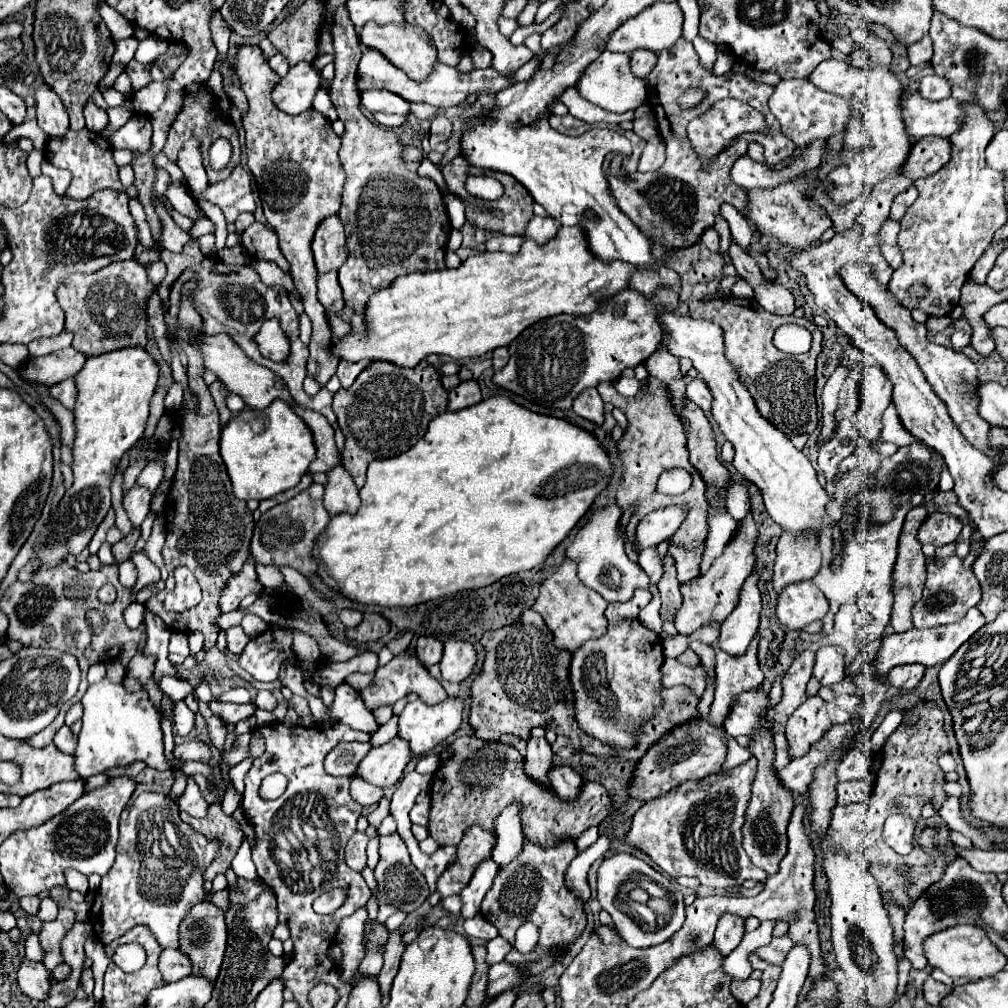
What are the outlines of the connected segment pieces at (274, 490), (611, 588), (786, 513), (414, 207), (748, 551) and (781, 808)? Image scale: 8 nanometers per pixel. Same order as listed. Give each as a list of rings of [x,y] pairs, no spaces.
[[[275,400],[263,412],[255,412],[251,408],[241,410],[223,428],[219,446],[233,484],[233,494],[241,500],[267,500],[283,490],[293,488],[299,484],[301,476],[315,458],[311,430],[283,400]]]
[[[615,502],[593,512],[565,552],[567,558],[577,562],[577,576],[589,588],[597,590],[607,602],[627,602],[637,588],[649,586],[649,576],[643,572],[643,568],[639,568],[639,564],[631,562],[625,552],[625,540],[621,536],[621,514],[623,510]]]
[[[661,306],[657,308],[657,318],[663,326],[663,342],[667,352],[675,358],[689,358],[699,378],[707,384],[713,396],[711,414],[725,438],[735,446],[733,466],[743,478],[759,486],[769,516],[785,532],[791,532],[795,536],[813,534],[815,538],[821,538],[827,526],[835,526],[835,522],[825,512],[831,496],[827,496],[827,492],[819,486],[817,472],[807,456],[799,452],[781,430],[777,430],[759,414],[753,396],[739,380],[737,370],[725,358],[723,330],[715,322],[681,316],[677,312],[663,310]]]
[[[341,4],[335,10],[333,16],[333,48],[335,48],[335,80],[331,82],[331,100],[333,106],[337,108],[339,120],[345,124],[345,134],[341,136],[341,166],[345,170],[345,186],[341,194],[341,210],[339,210],[339,220],[345,226],[345,232],[349,228],[349,220],[359,220],[359,242],[361,242],[361,254],[363,260],[349,260],[339,268],[339,284],[343,288],[345,304],[351,310],[361,310],[365,312],[367,298],[375,294],[377,290],[385,288],[395,280],[397,276],[411,274],[417,270],[443,270],[445,268],[445,244],[451,232],[449,216],[445,212],[443,204],[443,194],[437,188],[437,184],[431,178],[423,178],[417,174],[419,162],[403,162],[401,160],[401,140],[393,130],[385,130],[383,126],[371,124],[361,108],[359,108],[359,88],[357,88],[357,64],[361,60],[363,48],[359,44],[359,36],[355,32],[355,26],[349,18],[347,6]]]
[[[747,514],[741,522],[739,528],[735,530],[735,534],[731,536],[731,540],[727,542],[727,546],[723,548],[721,556],[717,556],[711,564],[711,568],[699,576],[693,582],[685,582],[681,584],[681,596],[683,596],[683,606],[679,608],[677,616],[675,616],[675,628],[679,634],[691,634],[693,630],[697,630],[703,624],[711,624],[711,622],[723,622],[735,608],[737,600],[739,600],[739,590],[743,580],[751,574],[753,564],[755,564],[755,544],[759,538],[759,528],[753,520],[751,514]]]
[[[763,724],[761,730],[751,736],[749,752],[753,758],[757,758],[757,774],[753,782],[753,796],[747,808],[747,820],[743,826],[743,848],[747,850],[751,862],[771,876],[779,870],[779,862],[787,854],[787,824],[793,812],[793,796],[785,788],[779,788],[779,782],[775,780],[775,770],[771,768],[771,756],[775,754],[775,748],[767,724]]]

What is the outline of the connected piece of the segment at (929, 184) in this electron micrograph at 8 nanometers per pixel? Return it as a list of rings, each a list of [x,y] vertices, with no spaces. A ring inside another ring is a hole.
[[[965,102],[963,108],[967,108],[967,124],[951,136],[951,160],[935,176],[913,182],[919,196],[901,218],[901,230],[897,234],[903,266],[893,272],[887,286],[903,308],[909,312],[919,308],[927,316],[947,316],[953,312],[973,264],[983,254],[983,248],[991,244],[993,234],[1007,222],[1005,176],[985,162],[985,148],[995,134],[993,124],[975,104]],[[915,282],[927,284],[927,298],[917,300],[907,294]]]

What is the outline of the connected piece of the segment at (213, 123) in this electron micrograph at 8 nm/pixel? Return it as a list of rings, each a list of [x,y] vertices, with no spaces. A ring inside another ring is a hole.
[[[203,88],[199,90],[197,98],[193,100],[191,96],[185,96],[185,102],[183,102],[183,110],[181,114],[177,116],[177,120],[171,124],[171,130],[169,130],[169,136],[167,136],[167,142],[165,142],[165,154],[169,160],[177,160],[177,152],[181,150],[183,142],[189,140],[189,138],[197,138],[201,140],[201,154],[203,154],[203,166],[207,170],[207,176],[209,180],[223,180],[227,178],[235,168],[241,162],[241,146],[239,140],[237,140],[237,130],[231,122],[217,122],[217,106],[215,106],[215,98],[211,94],[207,94]],[[217,138],[227,138],[231,142],[231,148],[233,148],[233,154],[231,154],[231,160],[225,170],[213,170],[209,168],[209,148],[211,144],[217,140]]]

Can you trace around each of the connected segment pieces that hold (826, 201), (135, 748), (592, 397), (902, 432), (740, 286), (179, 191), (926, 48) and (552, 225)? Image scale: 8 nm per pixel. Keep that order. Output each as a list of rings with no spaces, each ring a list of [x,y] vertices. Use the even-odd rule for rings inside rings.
[[[822,187],[814,194],[813,199],[826,210],[833,222],[836,234],[852,228],[864,207],[864,203],[859,199],[852,200],[845,205],[837,205],[826,196]]]
[[[103,678],[97,684],[91,684],[81,698],[83,704],[83,728],[79,734],[79,746],[75,752],[75,768],[83,778],[105,772],[115,766],[129,766],[137,760],[147,766],[165,772],[175,764],[169,762],[163,750],[163,730],[161,718],[163,712],[149,700],[145,690],[127,692],[123,684],[115,684]]]
[[[597,388],[583,390],[573,402],[573,412],[577,416],[601,426],[603,424],[603,400],[601,400]]]
[[[893,404],[883,414],[883,436],[881,438],[883,438],[883,442],[893,442],[893,444],[899,444],[899,446],[919,442],[899,424],[899,418],[897,418],[897,412],[895,412]]]
[[[737,280],[731,288],[735,298],[753,298],[753,288],[745,280]]]
[[[171,182],[171,184],[167,186],[165,196],[169,198],[171,206],[173,206],[179,214],[189,216],[191,220],[199,220],[199,218],[203,218],[203,216],[205,216],[205,214],[203,214],[203,210],[197,206],[197,202],[189,196],[189,190],[187,190],[187,186],[185,186],[185,184]]]
[[[923,36],[921,40],[913,42],[906,46],[908,59],[913,66],[919,66],[919,64],[925,64],[931,60],[933,56],[933,42],[929,36]]]
[[[549,216],[547,218],[531,218],[531,222],[527,224],[527,230],[525,230],[525,238],[533,240],[535,244],[539,246],[545,246],[559,230],[559,222],[557,220],[551,220]]]

